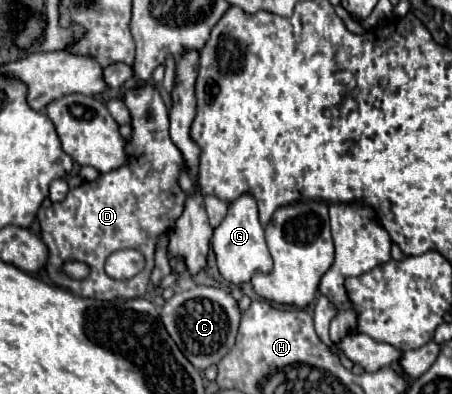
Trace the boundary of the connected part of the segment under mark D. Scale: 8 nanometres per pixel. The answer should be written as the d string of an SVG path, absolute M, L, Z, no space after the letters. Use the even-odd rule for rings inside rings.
M152 84L130 88L124 94L124 104L132 116L132 134L126 140L126 154L132 160L116 170L100 174L92 182L72 188L64 202L52 204L46 210L40 208L38 212L42 242L48 246L46 274L56 286L82 298L114 300L144 296L150 284L158 240L174 228L186 204L186 194L178 182L186 160L170 140L168 108L158 88ZM124 248L142 252L146 266L134 278L114 280L104 272L104 262L112 252ZM68 260L86 262L90 266L90 276L84 282L60 282L60 264Z

